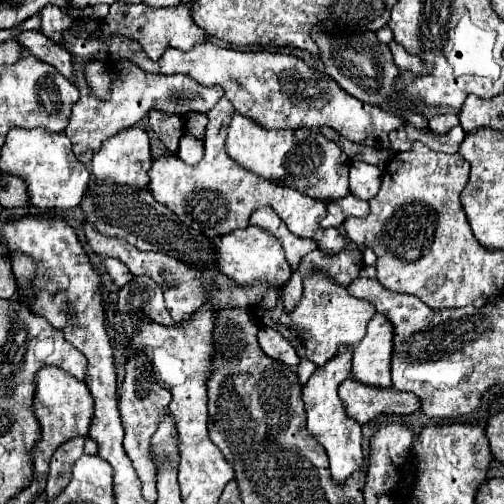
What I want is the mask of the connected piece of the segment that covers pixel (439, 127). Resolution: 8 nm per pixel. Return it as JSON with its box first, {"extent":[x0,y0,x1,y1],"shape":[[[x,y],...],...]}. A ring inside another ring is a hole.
{"extent":[430,113,458,135],"shape":[[[440,113],[440,115],[434,115],[430,121],[430,129],[438,135],[446,135],[452,127],[458,125],[458,115],[456,113]]]}

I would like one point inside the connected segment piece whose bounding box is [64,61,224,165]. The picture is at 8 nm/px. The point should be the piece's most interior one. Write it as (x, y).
(135, 92)

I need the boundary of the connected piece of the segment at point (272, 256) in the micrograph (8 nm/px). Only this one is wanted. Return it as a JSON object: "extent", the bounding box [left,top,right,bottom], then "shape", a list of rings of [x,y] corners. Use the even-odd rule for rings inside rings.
{"extent":[212,225,290,309],"shape":[[[250,225],[240,231],[226,233],[218,239],[214,239],[212,243],[214,243],[214,251],[216,251],[218,269],[224,275],[228,275],[230,279],[238,281],[240,285],[252,283],[254,279],[268,279],[272,283],[272,289],[268,289],[264,301],[260,303],[264,309],[272,309],[276,305],[278,291],[290,279],[290,273],[286,273],[286,257],[282,253],[282,245],[278,245],[278,239],[270,237],[268,233],[262,233],[262,229],[258,229],[254,225]]]}

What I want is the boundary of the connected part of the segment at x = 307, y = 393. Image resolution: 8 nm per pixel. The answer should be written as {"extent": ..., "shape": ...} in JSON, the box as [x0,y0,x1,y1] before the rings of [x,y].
{"extent":[302,347,364,483],"shape":[[[340,347],[338,355],[332,357],[326,365],[318,367],[310,381],[306,383],[306,387],[302,389],[302,399],[304,399],[304,407],[308,413],[308,431],[318,439],[318,443],[326,449],[328,457],[330,457],[330,471],[332,471],[332,479],[336,483],[346,481],[346,477],[350,473],[354,473],[356,469],[362,467],[364,463],[364,455],[362,455],[362,431],[360,431],[360,423],[350,419],[346,415],[344,403],[338,397],[338,385],[350,377],[352,371],[352,347]]]}

